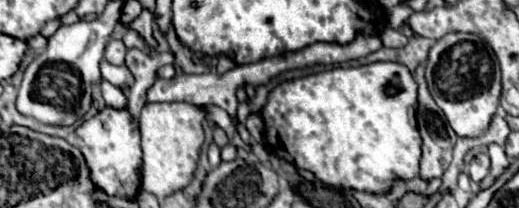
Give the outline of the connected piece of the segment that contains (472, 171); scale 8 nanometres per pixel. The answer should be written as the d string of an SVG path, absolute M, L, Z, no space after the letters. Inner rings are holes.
M478 153L470 163L468 163L468 175L474 183L480 183L490 169L490 157L486 153Z

